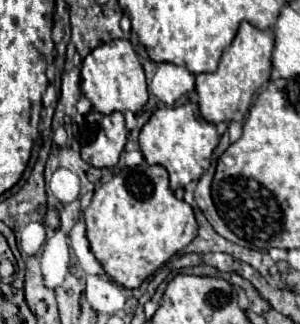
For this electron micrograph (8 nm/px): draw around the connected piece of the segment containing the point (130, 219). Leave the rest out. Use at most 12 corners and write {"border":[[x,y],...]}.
{"border":[[163,166],[115,174],[83,210],[91,252],[139,288],[197,234]]}

